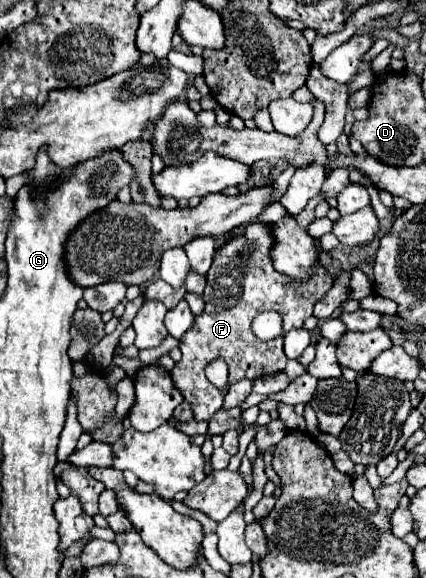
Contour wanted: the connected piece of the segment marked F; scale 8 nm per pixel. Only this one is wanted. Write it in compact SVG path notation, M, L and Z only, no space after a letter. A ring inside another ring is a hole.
M248 223L244 225L242 235L230 237L214 253L214 263L206 275L208 285L204 291L204 313L194 321L194 327L182 335L182 359L170 371L174 385L192 405L194 419L198 421L208 421L214 411L222 407L226 395L226 387L218 389L206 379L204 369L210 361L220 357L228 363L230 385L240 379L256 379L284 371L288 361L284 353L284 335L292 329L300 329L304 319L312 315L316 301L320 301L332 289L332 285L324 285L326 281L322 281L322 285L314 285L314 281L296 283L282 277L278 271L274 271L274 263L270 263L270 247L274 247L270 223ZM264 311L276 311L284 319L282 335L270 341L260 341L252 333L254 317Z

